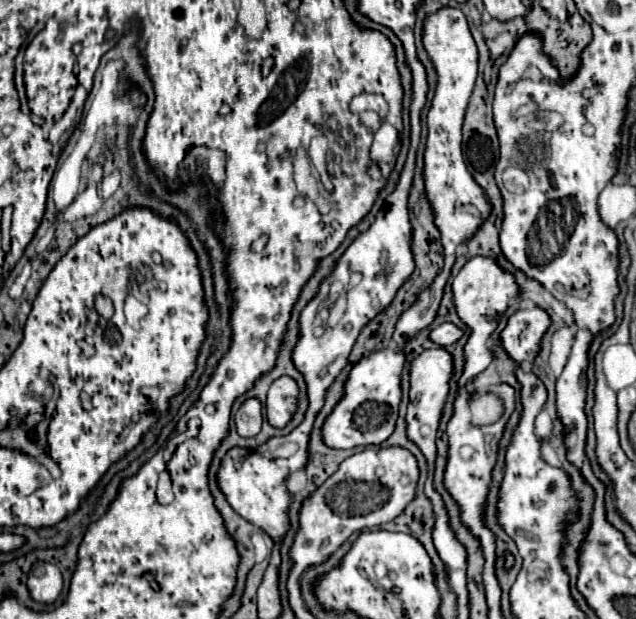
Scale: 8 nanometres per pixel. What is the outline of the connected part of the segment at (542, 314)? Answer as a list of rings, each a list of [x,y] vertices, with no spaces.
[[[519,309],[511,315],[507,327],[501,333],[503,347],[517,361],[533,361],[541,351],[541,339],[551,327],[551,317],[545,309]]]

